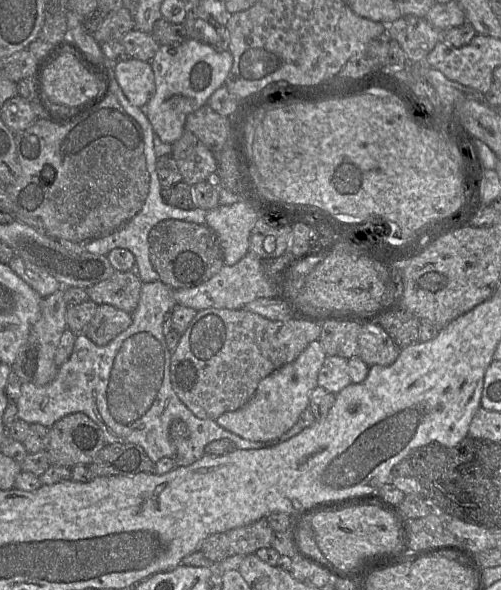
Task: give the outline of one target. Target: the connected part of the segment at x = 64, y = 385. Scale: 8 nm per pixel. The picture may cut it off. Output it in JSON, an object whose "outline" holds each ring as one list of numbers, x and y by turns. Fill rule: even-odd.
{"outline":[[160,280,142,285,137,308,131,313,132,324,105,346,94,344,84,333,76,336,73,352,69,359,59,368,56,377,47,385,37,386,33,383,21,384,21,395,16,404,18,418,29,424,41,424,51,428,66,415,82,412,88,415,102,430,105,440,111,443,134,443,141,446,153,462,163,457,175,460,178,467,188,466,205,455,205,447,218,439,230,439,236,449,260,449,283,443,299,434,303,428,295,424,281,436,269,441,251,441,244,439,217,424,212,419,196,417,175,393,170,379,170,360,172,352,168,349,163,334,163,321,167,312,176,306,174,289],[174,419,183,420,189,428,190,435,176,447,171,443,169,427]]}

